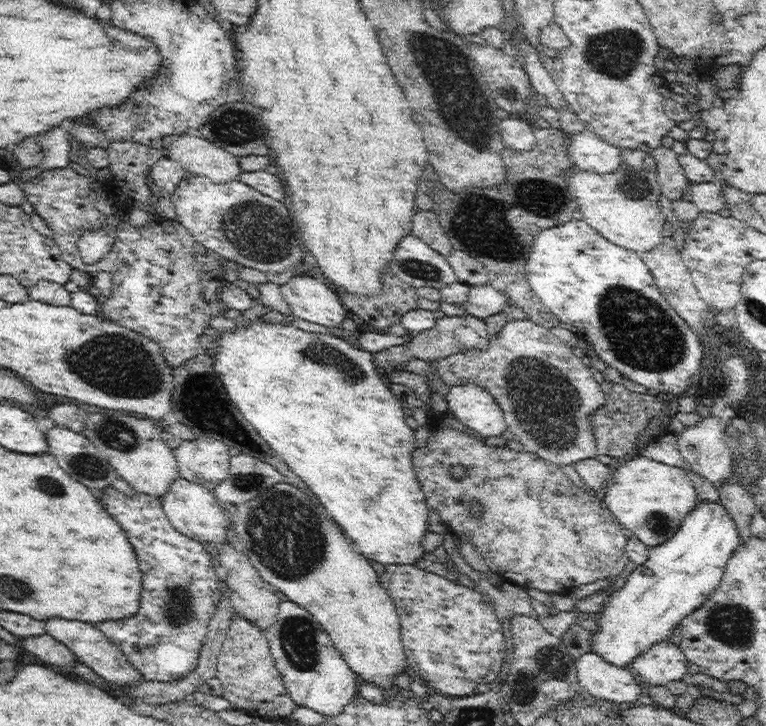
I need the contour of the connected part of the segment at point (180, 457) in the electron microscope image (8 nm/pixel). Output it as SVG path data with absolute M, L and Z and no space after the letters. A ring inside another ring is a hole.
M198 437L173 449L179 477L215 490L229 476L229 449L221 440Z

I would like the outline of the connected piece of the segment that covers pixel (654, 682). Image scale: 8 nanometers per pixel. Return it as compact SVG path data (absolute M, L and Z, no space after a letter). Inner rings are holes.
M668 640L635 658L631 667L644 680L644 686L666 686L672 680L682 679L687 672L686 660L680 647Z

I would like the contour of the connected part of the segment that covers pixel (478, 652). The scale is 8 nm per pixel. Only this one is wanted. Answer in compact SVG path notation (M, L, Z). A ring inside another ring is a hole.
M388 564L384 565L384 572L378 575L380 583L393 598L400 613L403 645L410 672L414 676L423 680L432 690L453 698L474 695L478 684L495 680L504 661L508 661L506 638L503 637L507 627L502 624L495 606L484 594L424 570L418 565Z

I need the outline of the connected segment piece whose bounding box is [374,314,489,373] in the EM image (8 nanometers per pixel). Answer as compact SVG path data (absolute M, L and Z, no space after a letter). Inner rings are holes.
M466 314L466 316L447 316L437 318L434 326L428 330L414 332L406 344L390 346L374 354L375 364L381 372L390 372L392 366L399 366L413 358L432 361L442 356L454 353L459 347L486 348L489 335L486 332L486 322L482 318Z

